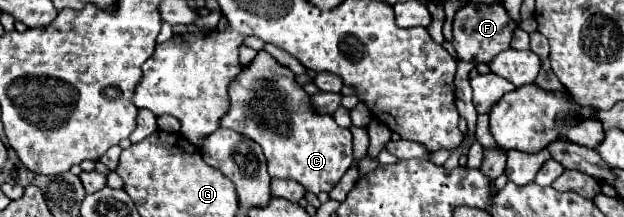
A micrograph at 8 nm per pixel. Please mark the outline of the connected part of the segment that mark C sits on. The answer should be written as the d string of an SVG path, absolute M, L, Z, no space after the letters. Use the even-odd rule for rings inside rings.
M264 50L258 52L256 58L240 70L240 74L228 86L228 96L230 96L230 108L222 116L220 126L240 132L260 144L268 160L268 174L272 178L290 178L302 184L308 192L320 194L320 192L330 192L338 184L338 180L344 176L344 172L352 166L354 158L352 158L350 130L340 128L332 116L320 116L312 108L310 94L296 82L294 72L278 64L276 58L270 58L268 52Z

